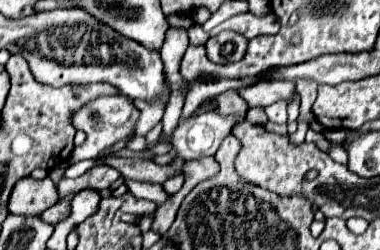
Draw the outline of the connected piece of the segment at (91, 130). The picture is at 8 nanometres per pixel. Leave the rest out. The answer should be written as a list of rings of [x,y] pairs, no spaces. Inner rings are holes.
[[[118,94],[118,96],[102,96],[102,98],[86,102],[82,108],[78,108],[72,114],[72,126],[76,130],[82,130],[86,134],[86,142],[82,146],[78,146],[78,148],[72,150],[68,164],[76,164],[80,160],[94,158],[104,148],[110,148],[118,140],[126,138],[134,130],[134,122],[136,120],[138,120],[138,110],[134,110],[132,100],[126,98],[126,96],[122,96],[122,94]]]

